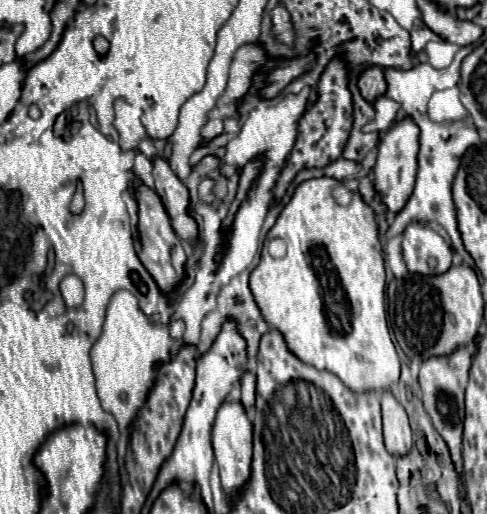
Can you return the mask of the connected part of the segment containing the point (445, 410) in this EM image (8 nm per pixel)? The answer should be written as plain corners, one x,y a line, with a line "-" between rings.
460,347
446,357
430,357
420,367
420,387
422,387
424,409
428,411
436,431
446,441
458,475
462,475
460,445
462,445
462,427
464,427
464,389
468,383
468,371
470,371
470,353
466,347

